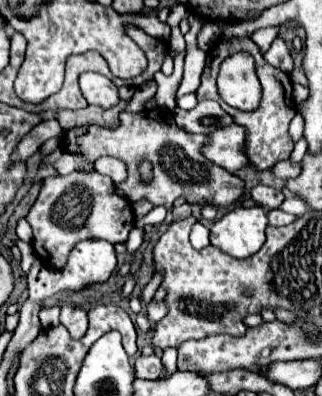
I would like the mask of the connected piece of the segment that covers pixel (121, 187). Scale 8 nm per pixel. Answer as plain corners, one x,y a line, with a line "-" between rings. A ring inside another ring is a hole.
154,107
150,111
122,111
120,123
114,129
100,127
100,125
82,125
74,127
64,133
62,149
72,155
84,157
88,163
94,163
98,157
110,155
118,157
126,163
128,179
124,183
114,183
114,193
122,195
128,203
136,203
142,197
150,199
154,205
172,207
172,203
178,197
186,197
188,203
198,205
216,205
216,207
228,207
236,203
242,197
244,181
228,173
226,169
210,163
200,149
206,145
206,135
190,135
182,131
174,123
172,111
162,111
162,107
-
140,161
152,161
154,165
154,181
152,183
140,183
138,177
138,165

